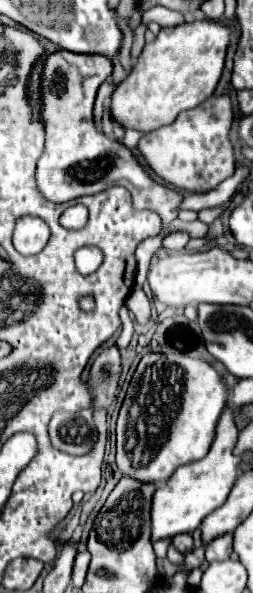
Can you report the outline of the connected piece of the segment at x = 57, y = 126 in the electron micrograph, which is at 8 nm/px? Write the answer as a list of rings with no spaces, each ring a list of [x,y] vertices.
[[[58,50],[44,60],[42,100],[46,122],[46,146],[38,160],[36,184],[44,198],[50,202],[70,202],[78,196],[98,194],[112,186],[124,186],[130,190],[136,208],[156,210],[162,218],[162,232],[168,230],[172,220],[178,218],[184,196],[150,178],[138,158],[122,142],[108,138],[94,122],[94,98],[98,86],[112,76],[112,62],[100,54],[76,54]]]

